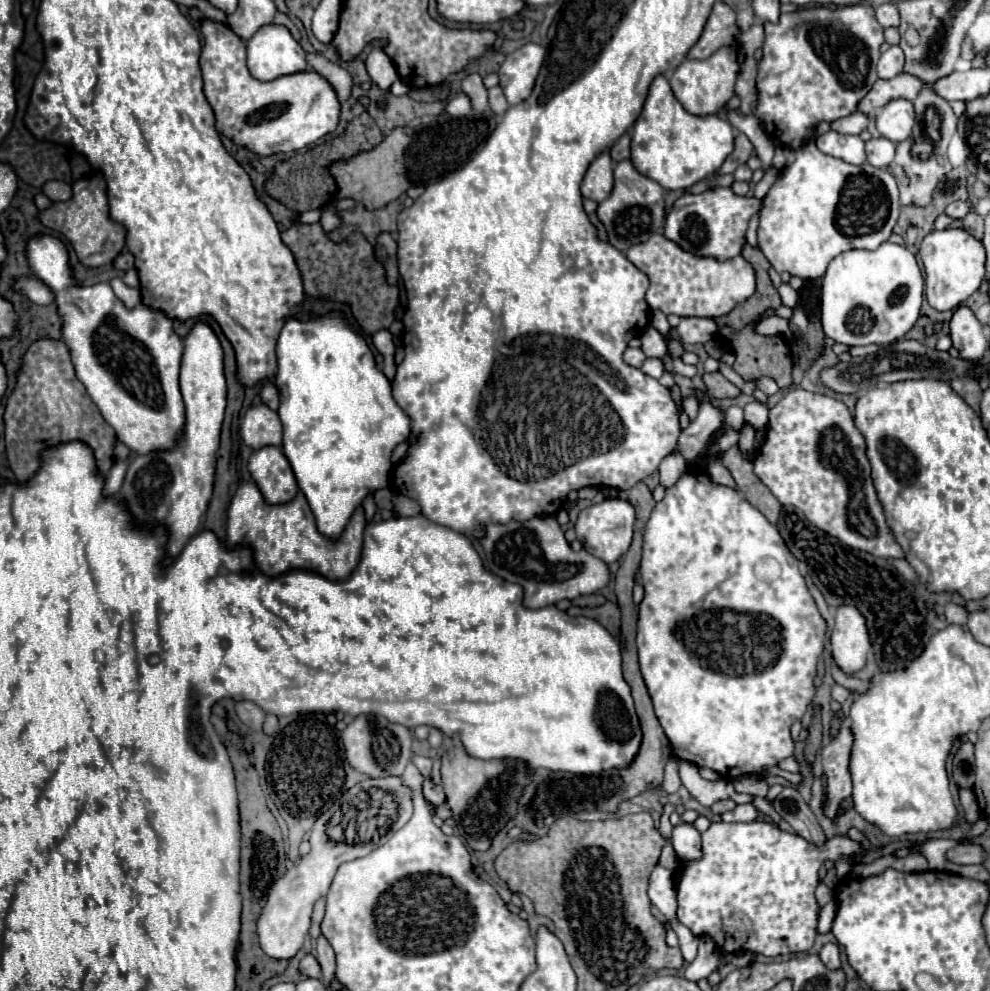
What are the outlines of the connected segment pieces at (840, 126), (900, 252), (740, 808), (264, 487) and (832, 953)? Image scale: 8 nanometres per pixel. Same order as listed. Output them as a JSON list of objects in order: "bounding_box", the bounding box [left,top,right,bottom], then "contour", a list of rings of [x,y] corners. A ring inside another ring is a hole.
[{"bounding_box":[831,113,869,135],"contour":[[[853,113],[845,119],[839,119],[835,121],[831,127],[837,131],[837,133],[849,133],[849,135],[859,135],[863,129],[867,129],[867,123],[869,123],[869,117],[865,113]]]},{"bounding_box":[821,243,923,345],"contour":[[[881,243],[879,249],[851,249],[831,261],[821,285],[821,323],[829,339],[845,345],[889,345],[901,339],[917,321],[921,309],[923,275],[911,251],[895,243]]]},{"bounding_box":[721,805,759,823],"contour":[[[737,805],[735,811],[729,811],[729,813],[723,813],[721,819],[725,823],[751,823],[759,817],[759,811],[753,807],[753,805]]]},{"bounding_box":[247,445,299,503],"contour":[[[267,445],[253,451],[247,467],[267,503],[287,503],[297,495],[299,487],[293,469],[281,447]]]},{"bounding_box":[819,943,841,969],"contour":[[[827,943],[821,953],[819,953],[821,961],[829,967],[829,969],[839,969],[841,959],[839,959],[839,945],[837,943]]]}]

